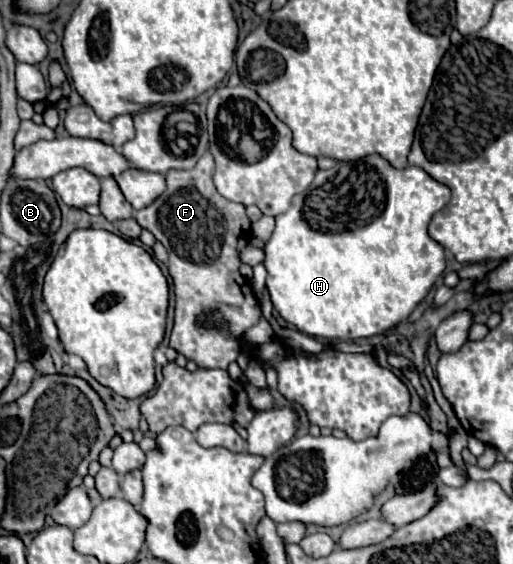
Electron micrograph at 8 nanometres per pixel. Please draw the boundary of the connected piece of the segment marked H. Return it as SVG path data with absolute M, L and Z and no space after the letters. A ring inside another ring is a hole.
M368 155L364 159L358 159L358 163L344 163L342 161L342 163L336 163L332 169L318 171L312 185L308 187L308 191L294 195L290 209L276 217L276 229L264 247L264 251L266 251L264 267L268 271L266 287L270 291L270 299L274 303L274 309L282 315L284 321L292 323L298 331L312 335L312 337L328 339L328 341L336 341L336 339L354 341L358 337L374 337L374 335L380 335L388 329L392 329L394 325L404 321L414 311L414 307L428 295L434 281L442 275L442 271L446 267L444 247L428 235L428 223L430 223L432 215L436 211L440 211L448 201L450 201L450 189L444 183L438 183L436 179L432 179L424 169L414 167L414 165L408 165L406 169L394 169L386 159L382 159L378 155ZM332 187L338 189L334 205L330 203L330 189Z

